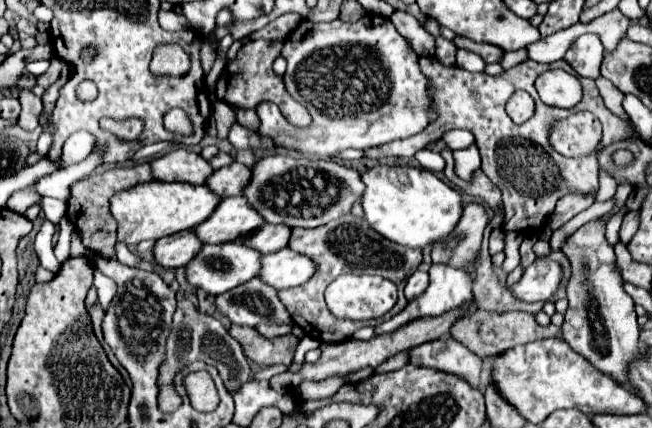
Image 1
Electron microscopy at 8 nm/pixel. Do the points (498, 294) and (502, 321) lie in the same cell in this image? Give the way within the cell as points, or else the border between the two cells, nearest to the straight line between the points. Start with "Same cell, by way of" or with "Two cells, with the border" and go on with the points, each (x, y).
Two cells, with the border (476, 309), (495, 312), (530, 312), (531, 314), (535, 315), (535, 320), (537, 320), (537, 322), (541, 324), (541, 326), (552, 325)

